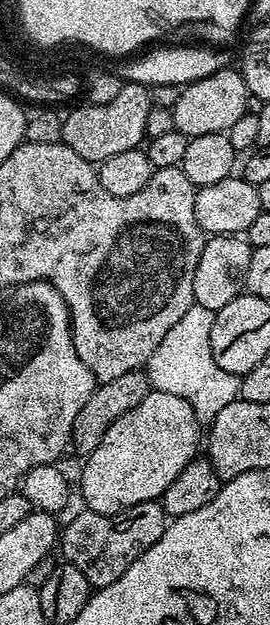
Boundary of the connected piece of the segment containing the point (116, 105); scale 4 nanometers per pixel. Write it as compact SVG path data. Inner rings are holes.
M123 83L120 87L120 95L108 103L91 105L81 103L62 119L62 144L67 145L80 159L88 159L95 163L101 163L104 159L112 159L112 155L121 155L124 151L132 151L139 148L147 140L146 128L148 127L148 111L150 110L150 90L145 85Z

